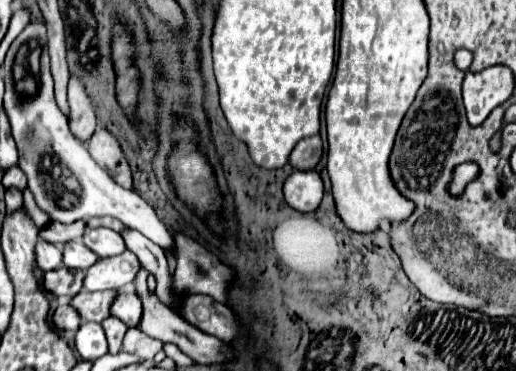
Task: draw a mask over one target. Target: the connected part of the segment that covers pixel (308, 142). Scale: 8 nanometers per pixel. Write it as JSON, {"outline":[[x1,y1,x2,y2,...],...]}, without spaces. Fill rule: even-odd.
{"outline":[[321,136,303,138,291,152,289,164,295,170,313,170,321,160]]}

